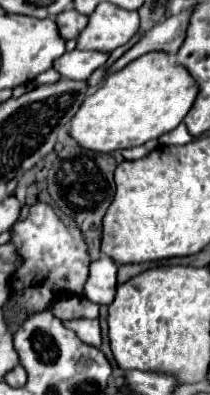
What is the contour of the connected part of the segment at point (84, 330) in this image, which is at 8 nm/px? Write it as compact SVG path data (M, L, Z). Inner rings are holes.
M73 320L73 322L65 322L67 328L71 328L85 344L91 346L101 346L101 328L99 328L99 320Z

